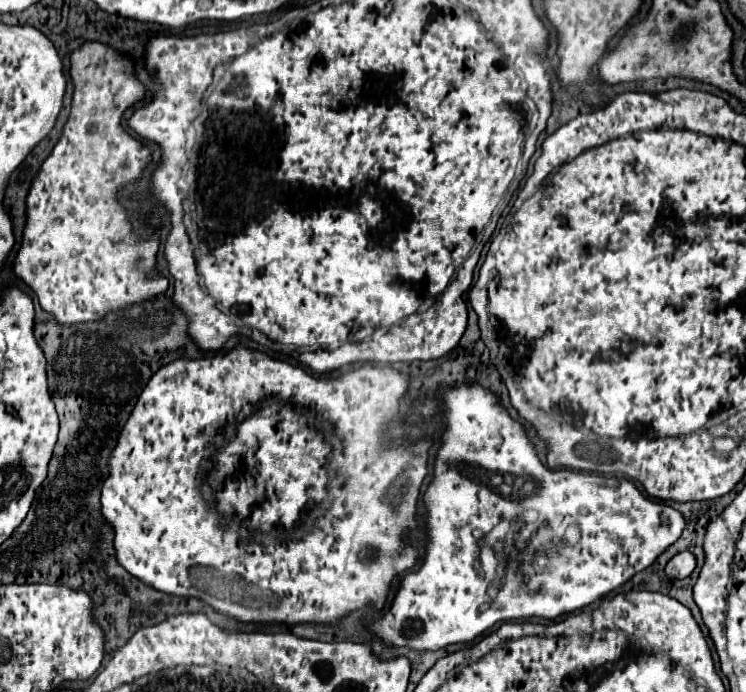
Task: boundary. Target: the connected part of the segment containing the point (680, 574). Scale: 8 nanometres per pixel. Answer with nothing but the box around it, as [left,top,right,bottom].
[664,552,696,578]

